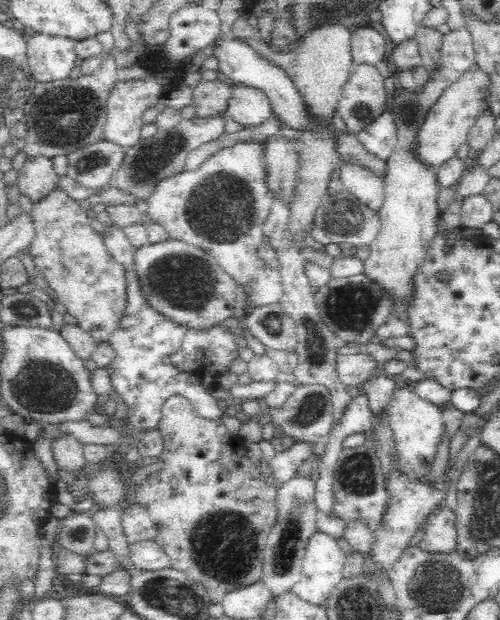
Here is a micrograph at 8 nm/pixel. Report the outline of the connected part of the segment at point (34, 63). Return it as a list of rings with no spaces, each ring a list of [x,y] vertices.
[[[27,33],[26,37],[31,81],[46,83],[70,77],[76,61],[74,40],[36,33]]]

